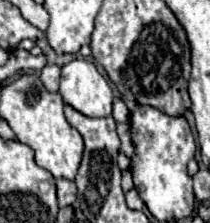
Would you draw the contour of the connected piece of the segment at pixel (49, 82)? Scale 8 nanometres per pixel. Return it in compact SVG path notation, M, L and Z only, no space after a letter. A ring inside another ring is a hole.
M46 65L46 67L42 69L40 81L44 83L44 87L46 87L50 93L56 93L56 91L58 91L58 81L60 81L60 67L58 67L58 65Z

